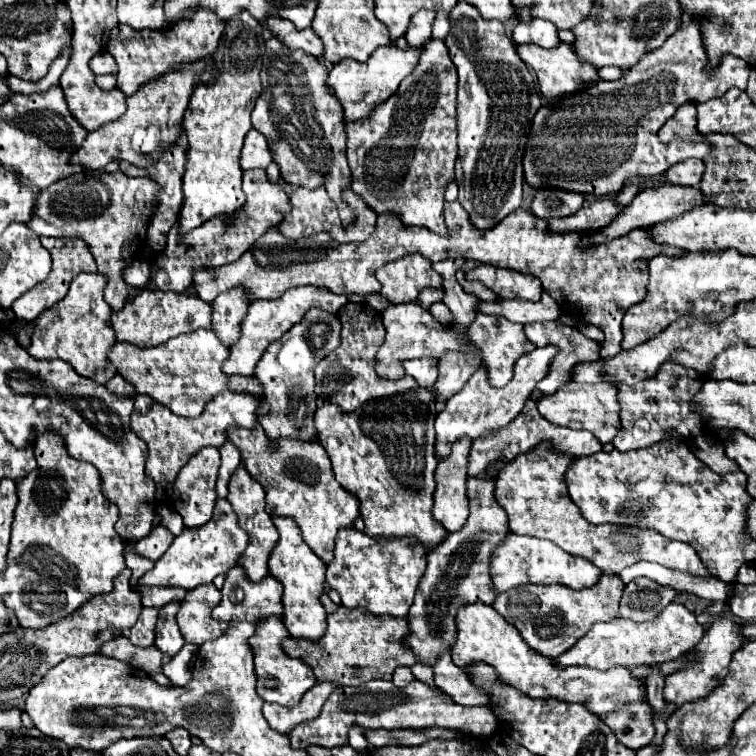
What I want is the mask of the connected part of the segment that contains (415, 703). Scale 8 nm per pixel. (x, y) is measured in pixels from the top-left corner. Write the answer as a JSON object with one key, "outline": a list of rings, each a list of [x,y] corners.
{"outline":[[[418,679],[410,683],[406,689],[394,687],[392,681],[368,681],[358,687],[338,687],[334,691],[320,717],[314,721],[306,721],[294,731],[288,733],[290,745],[294,749],[306,749],[308,745],[322,745],[322,747],[338,747],[344,745],[348,739],[348,727],[350,725],[360,725],[364,729],[428,729],[428,727],[446,727],[460,731],[464,735],[474,735],[474,737],[490,737],[496,727],[498,719],[486,705],[476,705],[476,707],[466,707],[460,703],[454,703],[454,699],[444,693],[438,687],[430,687]]]}

